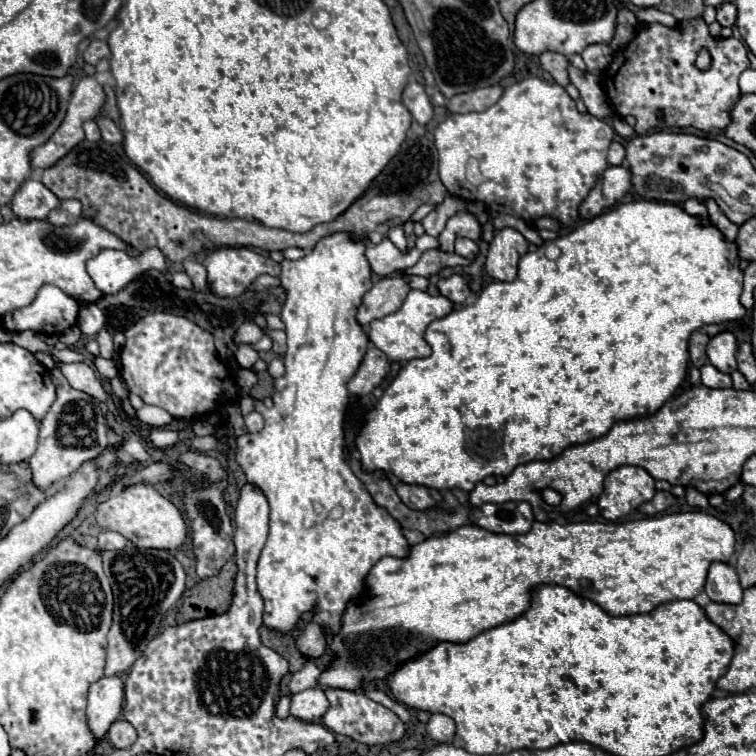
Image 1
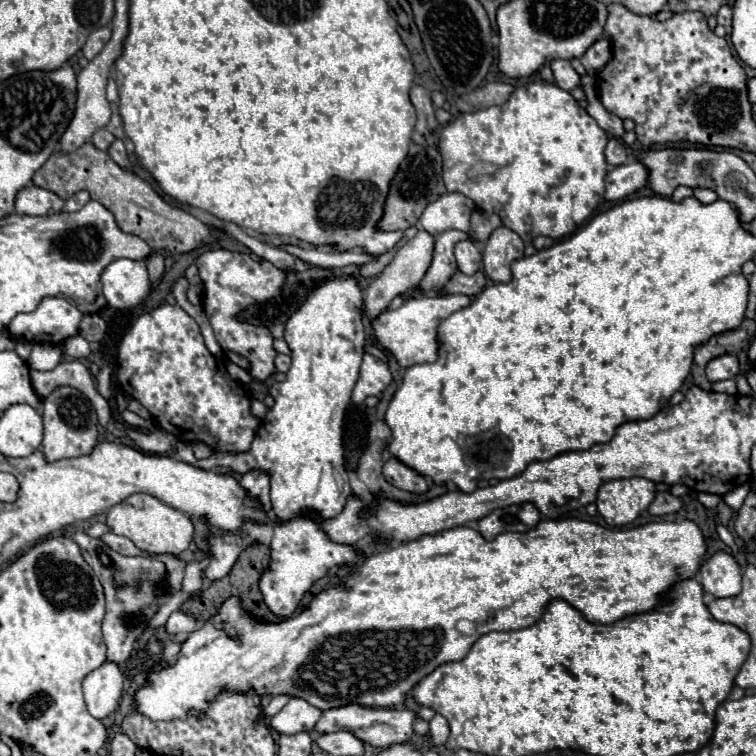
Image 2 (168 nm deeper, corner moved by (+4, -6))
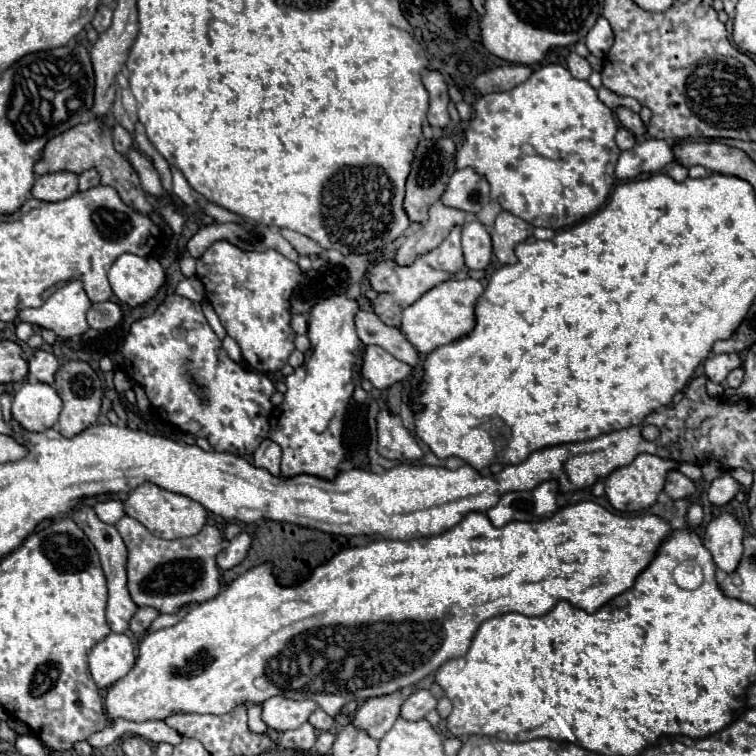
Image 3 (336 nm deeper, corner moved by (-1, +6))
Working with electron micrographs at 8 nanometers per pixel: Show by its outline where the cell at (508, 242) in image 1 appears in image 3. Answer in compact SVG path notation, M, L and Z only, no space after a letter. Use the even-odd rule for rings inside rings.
M501 212L489 230L493 238L493 254L501 264L515 264L515 246L519 242L525 242L533 234L533 226L525 220L513 216L511 212Z

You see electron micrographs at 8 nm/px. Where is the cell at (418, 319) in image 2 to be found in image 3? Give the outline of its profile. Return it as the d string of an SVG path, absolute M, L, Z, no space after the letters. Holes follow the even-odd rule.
M467 278L467 280L447 280L425 292L417 302L413 302L409 308L401 314L401 332L405 338L415 346L415 350L425 356L433 352L435 348L449 344L465 334L469 334L475 326L475 300L483 294L483 284L479 280Z

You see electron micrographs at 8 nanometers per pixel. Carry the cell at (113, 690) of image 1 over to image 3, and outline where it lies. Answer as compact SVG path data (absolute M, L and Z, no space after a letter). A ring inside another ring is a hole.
M109 634L103 642L95 644L89 654L89 670L101 690L107 690L117 680L125 678L133 664L133 644L125 634Z

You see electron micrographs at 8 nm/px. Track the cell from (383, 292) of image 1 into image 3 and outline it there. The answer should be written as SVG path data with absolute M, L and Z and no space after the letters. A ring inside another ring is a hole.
M441 202L433 204L433 208L429 208L429 220L421 226L419 232L413 232L407 236L405 244L395 252L393 262L399 266L413 264L417 256L423 256L425 252L431 252L433 248L437 248L437 244L445 240L445 236L451 232L455 224L465 222L465 216L467 212L463 210L443 206Z

